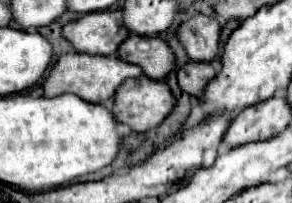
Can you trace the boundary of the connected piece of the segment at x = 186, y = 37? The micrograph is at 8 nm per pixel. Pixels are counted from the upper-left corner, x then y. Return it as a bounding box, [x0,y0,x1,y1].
[178,16,220,62]

